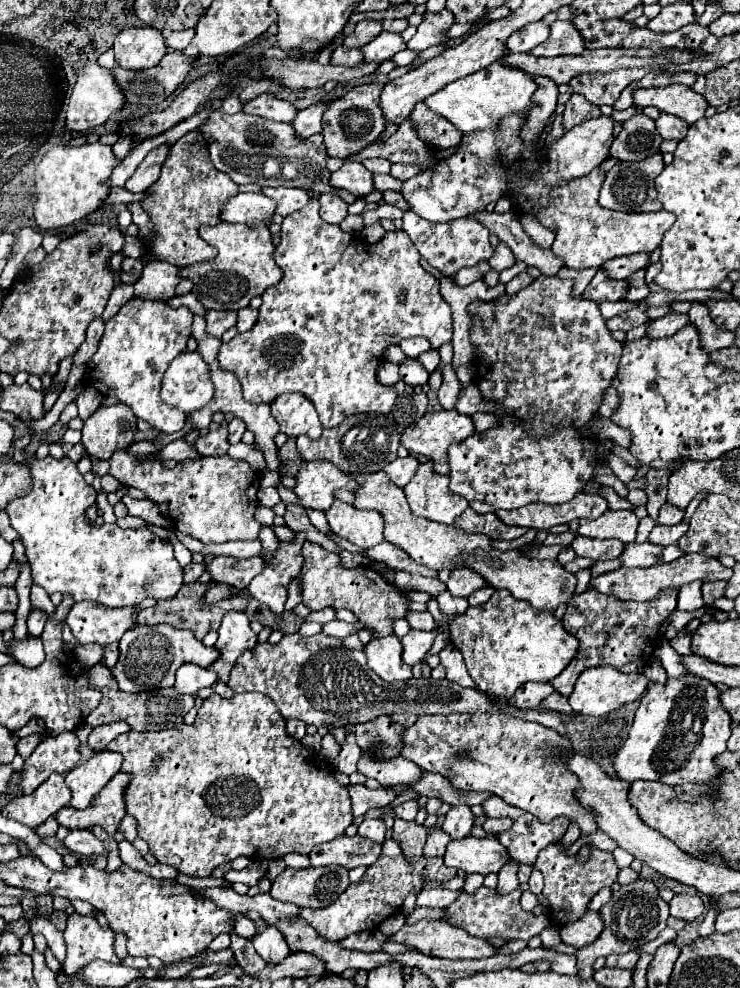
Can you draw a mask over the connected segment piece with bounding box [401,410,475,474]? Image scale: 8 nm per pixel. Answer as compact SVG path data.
M441 410L441 412L427 412L415 426L409 426L401 434L401 444L409 450L411 456L415 456L421 464L433 462L435 470L439 474L449 474L449 464L447 464L447 448L455 442L465 440L467 436L475 434L473 420L465 414L459 414L455 410Z

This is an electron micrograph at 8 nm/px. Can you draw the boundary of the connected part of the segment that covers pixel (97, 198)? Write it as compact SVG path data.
M83 144L83 146L55 146L39 162L35 172L35 222L41 230L69 226L87 214L95 212L109 196L107 180L113 168L121 164L111 152L111 146Z

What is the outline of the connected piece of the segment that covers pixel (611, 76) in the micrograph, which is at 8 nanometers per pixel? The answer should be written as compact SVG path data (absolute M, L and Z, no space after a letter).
M627 68L607 74L581 74L571 80L571 88L595 106L613 106L623 88L633 80L641 80L647 72L655 72L655 68Z

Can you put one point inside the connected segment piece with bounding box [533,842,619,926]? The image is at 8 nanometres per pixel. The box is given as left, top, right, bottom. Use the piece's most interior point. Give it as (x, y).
(569, 884)

